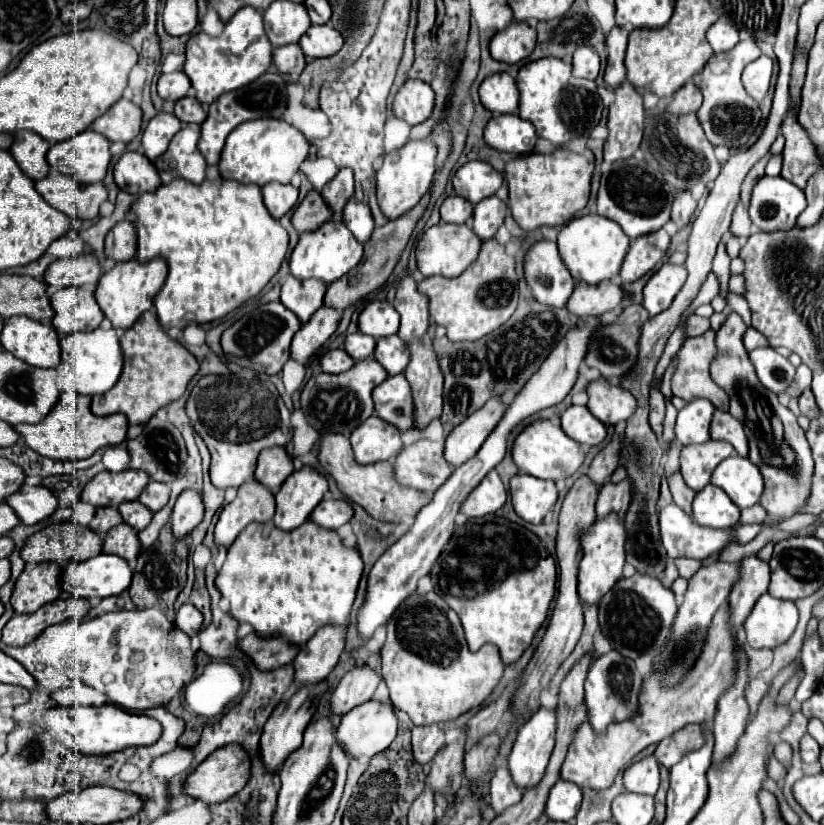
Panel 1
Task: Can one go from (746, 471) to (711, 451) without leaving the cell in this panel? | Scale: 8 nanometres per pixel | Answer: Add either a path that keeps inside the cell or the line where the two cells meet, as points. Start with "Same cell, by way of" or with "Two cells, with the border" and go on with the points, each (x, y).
Two cells, with the border (711, 483), (711, 477), (714, 473), (714, 470), (724, 460), (726, 460), (726, 458), (730, 458), (730, 456), (733, 456), (735, 453)

